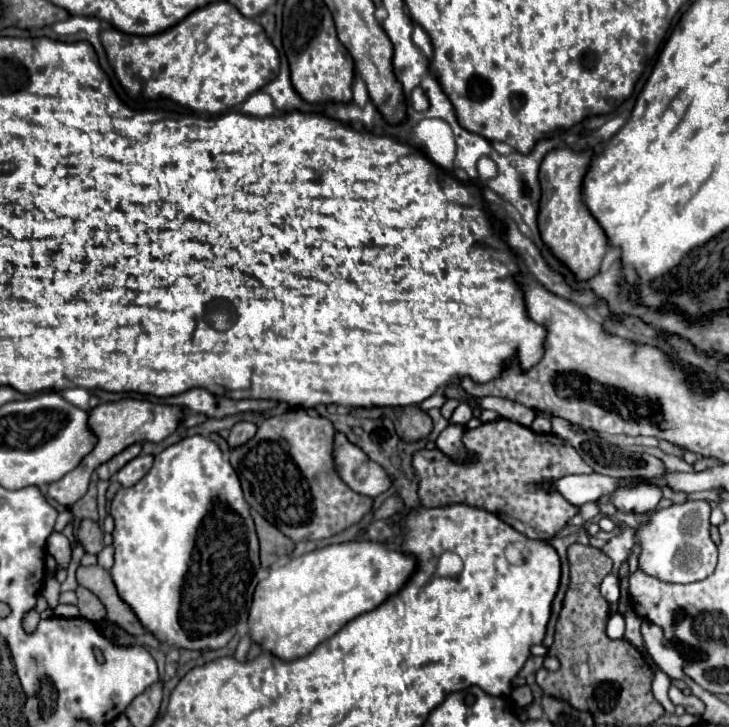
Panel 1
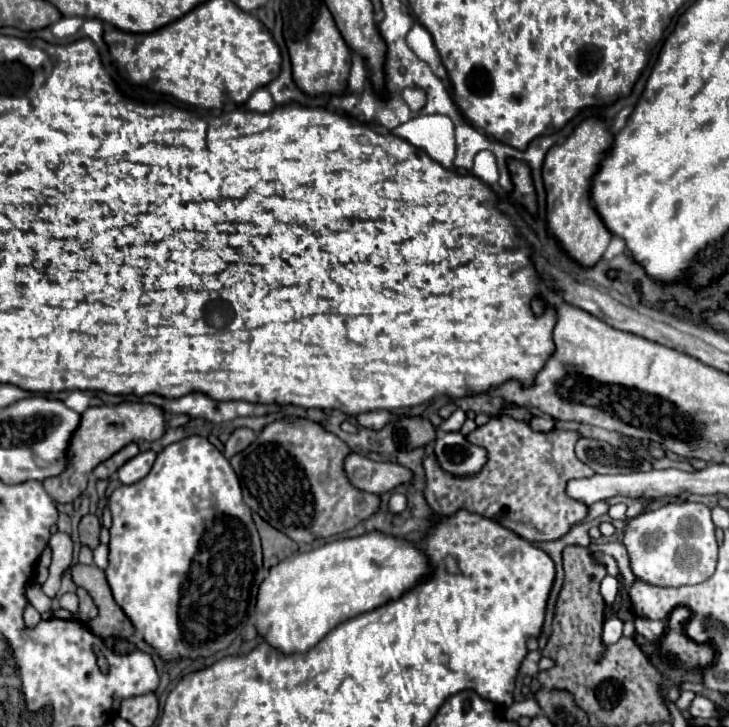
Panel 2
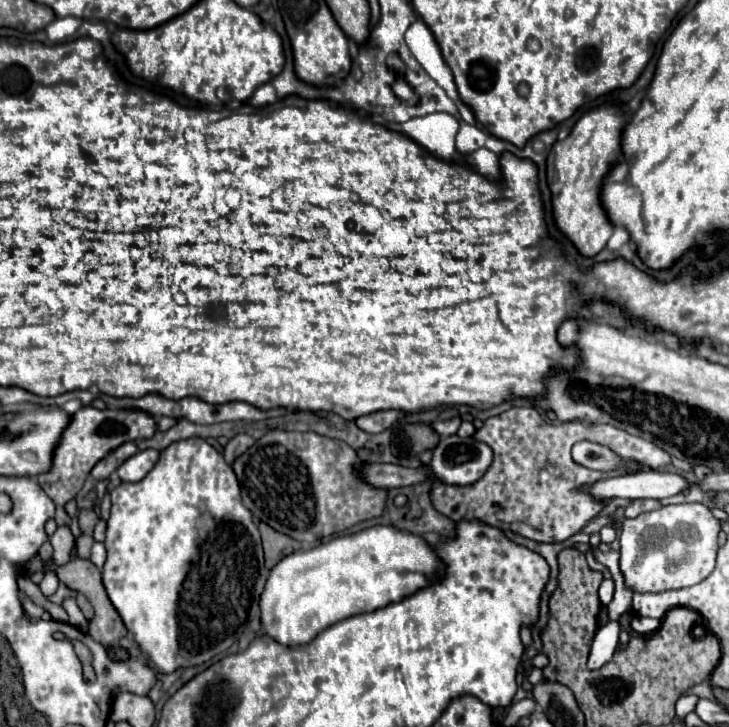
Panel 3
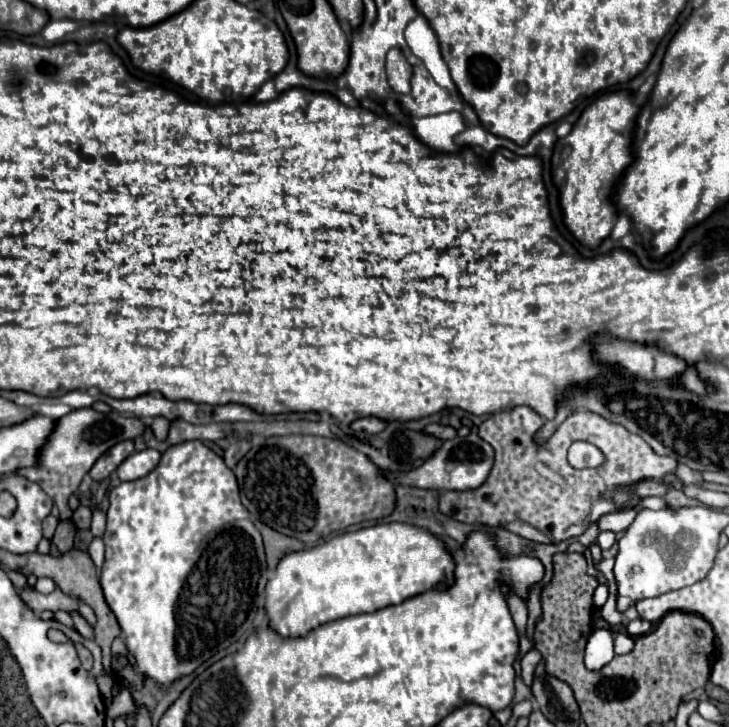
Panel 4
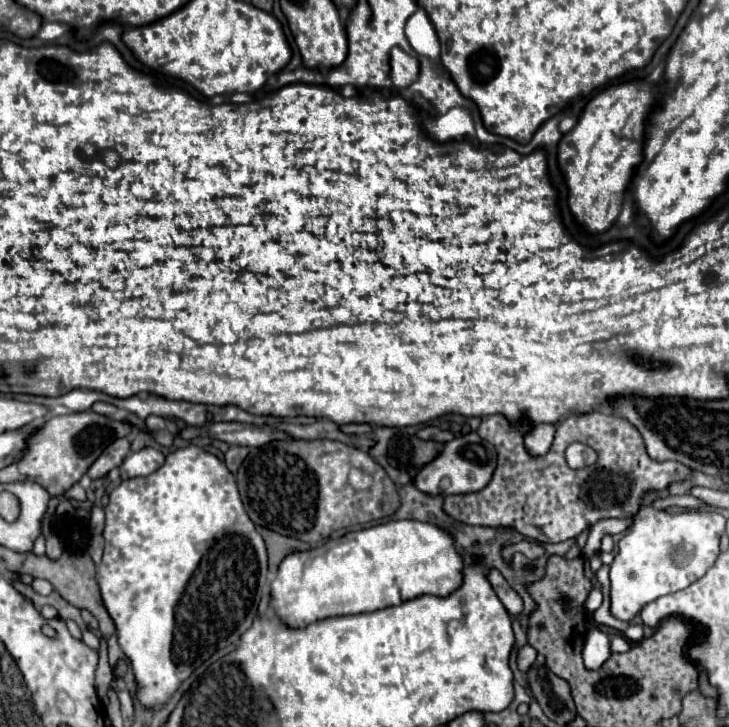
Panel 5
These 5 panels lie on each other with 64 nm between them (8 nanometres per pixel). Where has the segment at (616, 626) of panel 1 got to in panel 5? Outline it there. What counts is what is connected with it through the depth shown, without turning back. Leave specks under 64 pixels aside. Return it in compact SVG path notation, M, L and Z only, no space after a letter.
M596 628L590 630L588 638L586 638L586 644L584 644L584 652L582 652L584 666L588 670L596 670L608 660L610 654L612 654L610 636L604 634L602 630L596 630Z

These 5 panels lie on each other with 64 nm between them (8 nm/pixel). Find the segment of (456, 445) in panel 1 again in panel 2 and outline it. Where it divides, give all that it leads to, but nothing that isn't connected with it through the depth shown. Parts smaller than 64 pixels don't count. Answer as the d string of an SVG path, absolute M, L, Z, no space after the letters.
M444 432L434 440L440 466L456 476L476 474L486 462L486 450L470 444L460 432Z

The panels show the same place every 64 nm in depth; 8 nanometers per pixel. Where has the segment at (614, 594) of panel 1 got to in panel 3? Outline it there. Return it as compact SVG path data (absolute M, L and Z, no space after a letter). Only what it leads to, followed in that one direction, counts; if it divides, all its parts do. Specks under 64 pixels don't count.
M610 578L602 580L598 594L600 594L600 602L602 602L602 604L610 604L610 600L612 600L612 596L614 596L614 582L612 582Z

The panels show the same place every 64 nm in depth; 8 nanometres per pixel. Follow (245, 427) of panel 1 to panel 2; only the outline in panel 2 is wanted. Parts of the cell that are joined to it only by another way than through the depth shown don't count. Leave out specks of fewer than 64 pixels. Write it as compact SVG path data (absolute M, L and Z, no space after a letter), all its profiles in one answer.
M236 428L236 430L230 434L228 442L226 442L224 456L226 456L226 458L232 458L234 454L238 454L238 452L242 452L246 446L250 446L252 440L254 440L254 430L250 430L250 428Z

